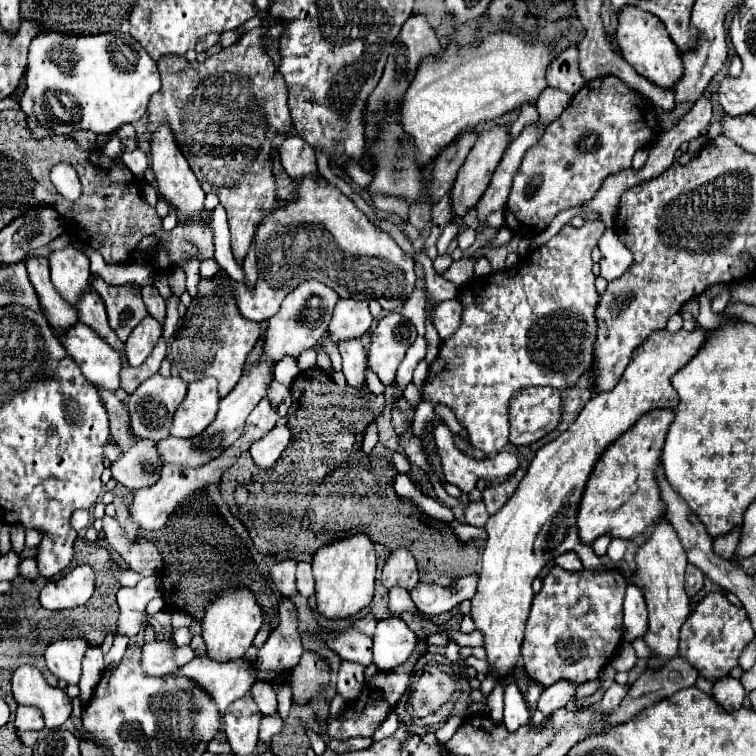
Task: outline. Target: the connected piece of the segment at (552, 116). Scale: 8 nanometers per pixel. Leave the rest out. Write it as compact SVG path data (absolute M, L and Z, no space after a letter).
M552 87L546 88L539 96L536 107L540 115L541 124L547 126L556 120L567 108L572 97Z

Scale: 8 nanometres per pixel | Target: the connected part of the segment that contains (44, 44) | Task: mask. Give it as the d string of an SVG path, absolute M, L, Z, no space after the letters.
M45 32L31 42L27 86L19 102L23 112L29 114L35 138L69 134L73 130L103 134L141 120L149 98L159 90L161 78L155 60L131 34L63 36Z

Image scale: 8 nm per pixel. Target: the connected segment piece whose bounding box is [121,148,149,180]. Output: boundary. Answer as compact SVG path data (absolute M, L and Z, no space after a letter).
M135 148L133 152L123 154L121 160L123 160L123 164L125 164L137 178L143 180L143 174L145 174L145 168L147 168L147 164L149 164L149 158L147 158L141 150Z

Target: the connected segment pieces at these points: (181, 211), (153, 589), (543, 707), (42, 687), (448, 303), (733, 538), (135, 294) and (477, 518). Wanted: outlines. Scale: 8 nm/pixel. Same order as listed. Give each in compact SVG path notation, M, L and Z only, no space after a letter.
M161 126L153 134L153 140L151 140L151 164L153 164L153 172L157 176L157 190L177 210L177 216L183 222L191 222L191 220L199 218L203 214L203 210L205 210L205 206L203 206L205 192L203 192L201 184L197 182L195 174L191 172L187 160L183 158L183 154L175 146L175 140L171 138L171 130L167 130L167 126Z
M155 576L141 578L139 584L133 588L121 586L117 592L117 604L121 608L121 616L117 622L117 634L125 634L125 636L137 634L141 630L139 626L141 614L145 606L149 604L149 600L153 600L155 596L161 596L161 586Z
M559 680L559 682L555 682L553 686L549 686L549 688L543 690L543 694L541 694L539 702L537 702L537 708L545 716L549 716L553 710L563 708L567 702L575 700L577 688L579 686L575 682L571 682L571 680Z
M21 666L13 674L13 698L21 706L33 706L41 712L45 728L59 728L71 714L71 700L63 690L49 686L43 674L33 666Z
M445 300L433 308L433 322L441 338L451 338L461 324L463 306L457 300Z
M735 526L733 530L715 536L715 540L713 540L715 554L719 554L721 558L727 558L727 560L733 560L737 554L737 546L741 542L741 530L743 530L743 526Z
M93 274L91 288L103 298L107 306L109 326L119 334L121 342L127 340L129 332L147 318L147 308L141 300L141 286L137 284L123 284L123 286L111 286L101 276Z
M473 502L473 504L465 510L465 518L467 518L467 524L477 526L477 528L483 528L485 522L489 520L489 512L485 510L485 504L483 504L483 502Z

